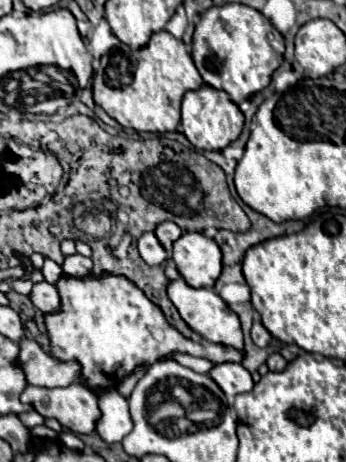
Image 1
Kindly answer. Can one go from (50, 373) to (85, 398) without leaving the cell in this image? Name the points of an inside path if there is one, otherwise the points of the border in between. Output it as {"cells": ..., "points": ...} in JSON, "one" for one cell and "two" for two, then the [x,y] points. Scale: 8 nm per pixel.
{"cells":"two","points":[[29,384],[38,387],[58,388],[68,387],[68,385],[73,385],[74,383],[80,382]]}

